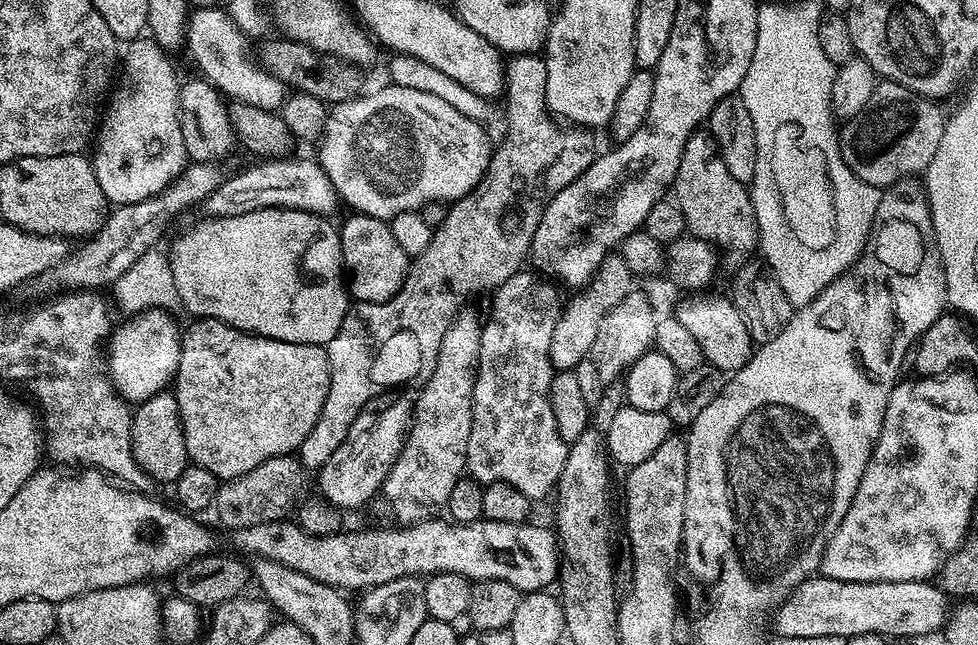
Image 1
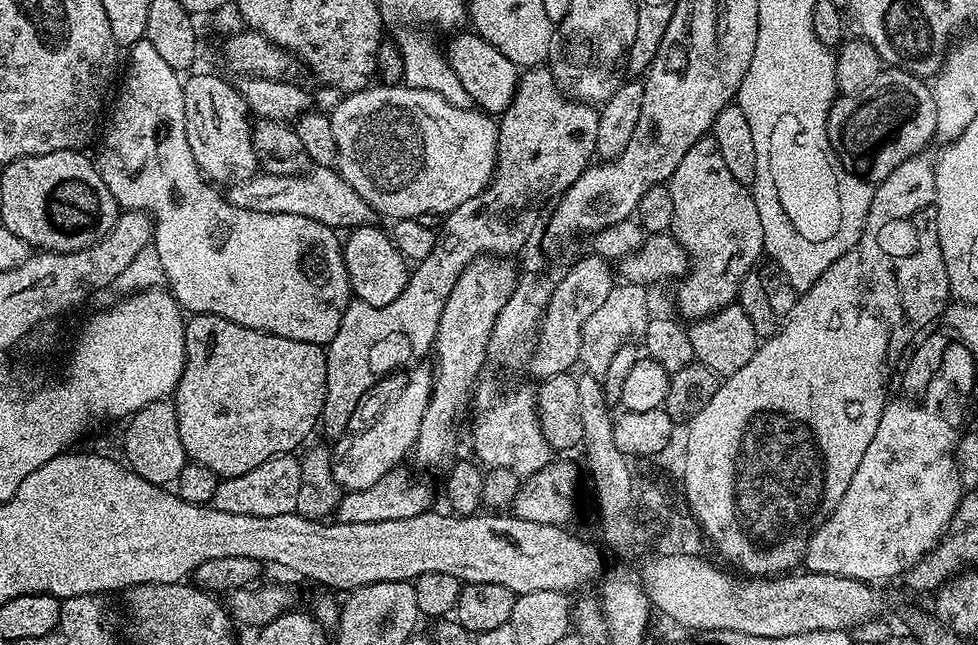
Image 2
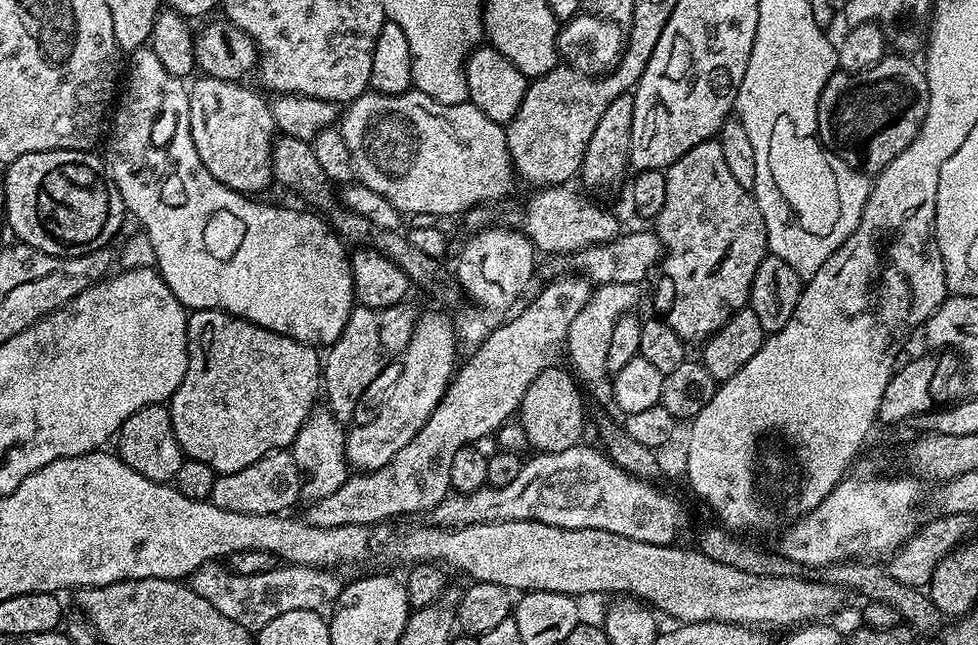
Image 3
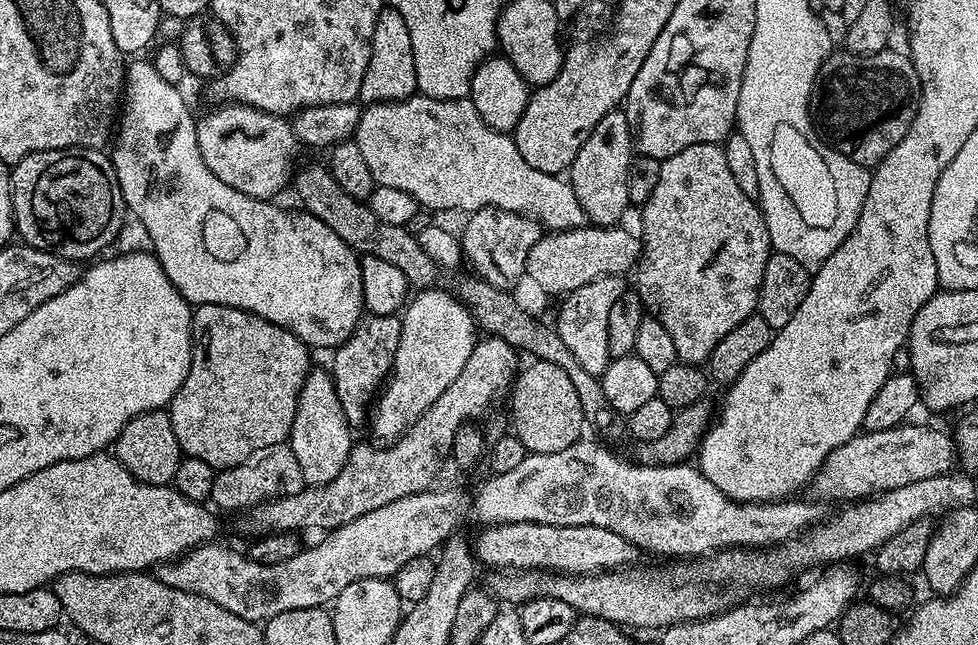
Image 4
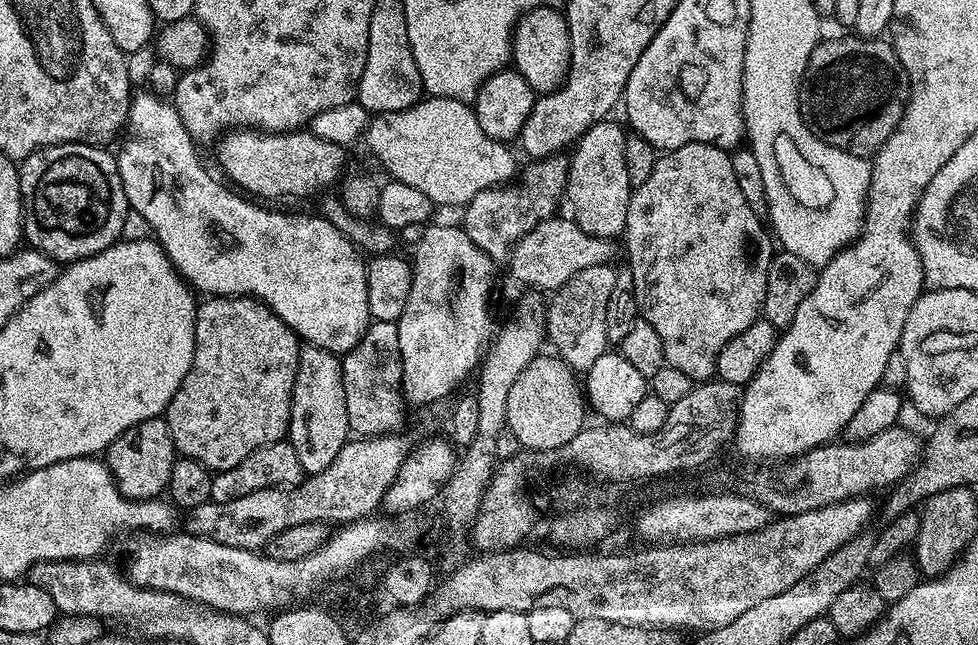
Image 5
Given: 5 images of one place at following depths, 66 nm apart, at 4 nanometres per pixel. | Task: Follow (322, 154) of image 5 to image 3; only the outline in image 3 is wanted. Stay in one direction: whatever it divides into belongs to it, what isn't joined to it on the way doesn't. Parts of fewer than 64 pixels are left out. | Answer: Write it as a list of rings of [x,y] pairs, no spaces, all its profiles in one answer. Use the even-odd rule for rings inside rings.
[[[205,75],[199,79],[191,81],[188,101],[190,138],[194,138],[194,150],[198,150],[202,166],[227,188],[245,194],[260,194],[274,180],[272,141],[277,131],[269,101],[235,80]]]

